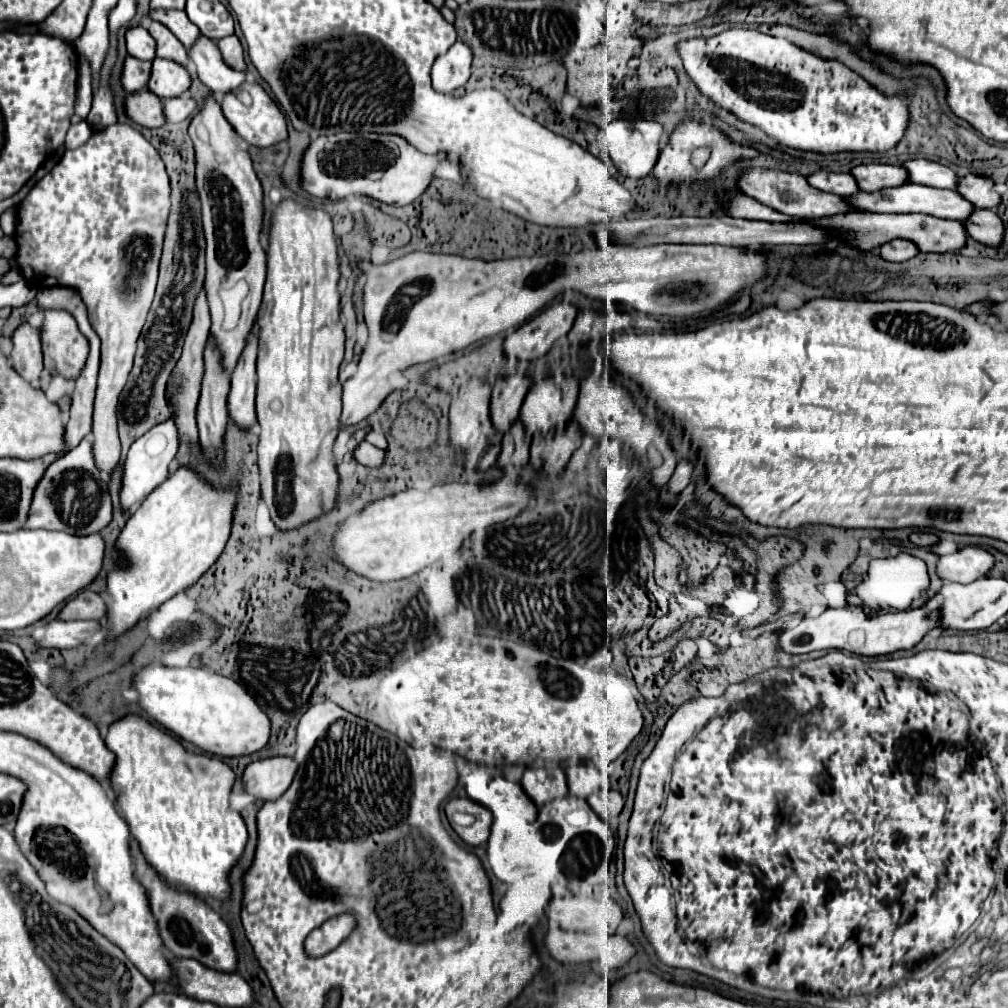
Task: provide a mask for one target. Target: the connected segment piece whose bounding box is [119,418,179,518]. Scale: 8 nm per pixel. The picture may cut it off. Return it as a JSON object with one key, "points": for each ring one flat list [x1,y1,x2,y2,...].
{"points":[[173,418,163,422,163,424,157,424,147,434,143,434,139,440,133,442,133,446,131,446,127,458,125,458,125,464,123,464,121,490,119,490,121,510,127,518,131,516,135,506,139,506,159,484,165,482,167,468,169,468,171,460,175,458,177,448,179,448,179,436,177,436,177,428,173,424]]}

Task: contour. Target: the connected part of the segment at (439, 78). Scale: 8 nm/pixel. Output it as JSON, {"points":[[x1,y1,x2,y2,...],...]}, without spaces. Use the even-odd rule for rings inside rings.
{"points":[[455,42,445,54,437,56,433,62,433,88,437,92,451,94,463,86,471,76,471,48,463,42]]}

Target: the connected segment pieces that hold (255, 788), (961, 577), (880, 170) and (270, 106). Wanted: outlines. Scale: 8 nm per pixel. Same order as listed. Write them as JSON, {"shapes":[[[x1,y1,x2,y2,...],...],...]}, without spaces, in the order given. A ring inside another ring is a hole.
{"shapes":[[[265,758,251,762,243,772,243,790,255,800,277,800,291,784,297,764,293,758]],[[965,546,959,552,941,556,937,560,937,576,941,582,959,582,969,584,987,572,993,566,993,556,977,546]],[[869,164,869,166,853,168,851,174,855,176,855,180,863,192,879,192,879,190,903,186,909,182,909,172,903,166]],[[245,82,241,88,237,88,237,92,229,92,229,96,223,98,221,108,223,108,225,118,233,126,233,130,239,136,243,136,253,146,265,148,265,146,273,146,273,144,277,144,277,142,281,142,281,140,287,138,285,116,281,114,281,110,277,108,277,104,271,100,271,96,259,84],[243,96,249,96,249,98,243,100]]]}

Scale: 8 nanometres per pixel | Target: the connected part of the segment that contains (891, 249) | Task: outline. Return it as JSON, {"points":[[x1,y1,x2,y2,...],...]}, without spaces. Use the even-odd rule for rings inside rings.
{"points":[[895,238,887,244,881,246,881,256,889,262,903,262,903,260,909,260,913,256,917,256,919,248,909,242,909,240,903,240,903,238]]}

